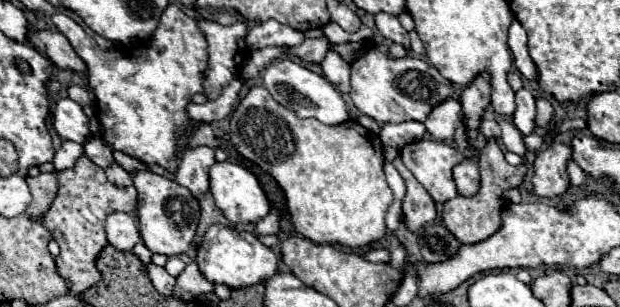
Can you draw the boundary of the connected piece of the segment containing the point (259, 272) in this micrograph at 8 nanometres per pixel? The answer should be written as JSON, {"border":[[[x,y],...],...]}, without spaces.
{"border":[[[213,224],[203,234],[199,246],[197,246],[197,264],[201,274],[213,282],[213,284],[225,284],[229,288],[245,288],[253,286],[257,282],[267,280],[271,274],[277,272],[277,254],[263,246],[251,232],[239,232],[229,226]]]}

